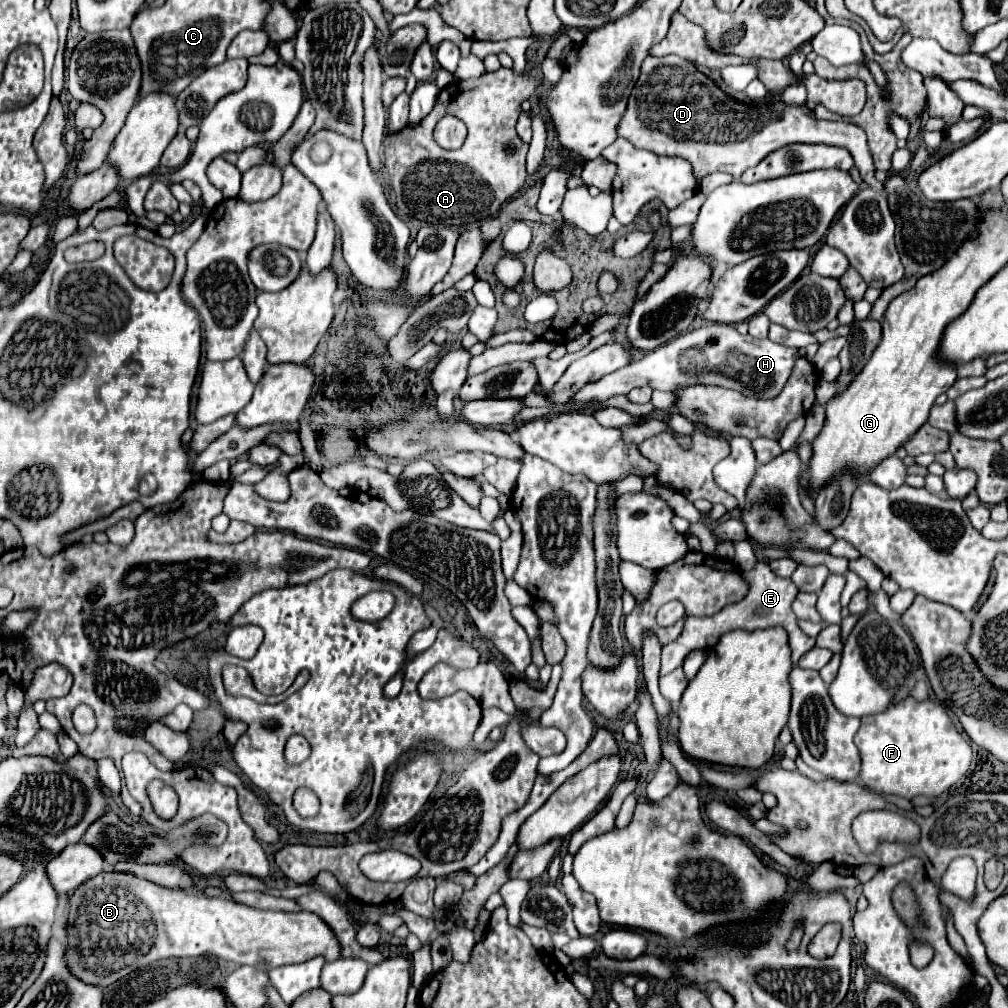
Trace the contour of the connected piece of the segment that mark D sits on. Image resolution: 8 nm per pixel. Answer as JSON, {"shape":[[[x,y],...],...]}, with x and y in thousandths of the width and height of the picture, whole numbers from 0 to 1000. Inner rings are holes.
{"shape":[[[642,56],[638,60],[636,75],[624,95],[622,109],[612,125],[612,135],[622,137],[630,147],[684,159],[693,179],[703,171],[723,171],[733,177],[761,153],[789,141],[834,145],[844,151],[856,179],[862,185],[870,185],[866,155],[862,151],[858,131],[852,125],[811,119],[799,105],[781,107],[773,99],[751,105],[733,103],[717,93],[707,79],[689,67],[689,63],[674,56]],[[686,137],[729,137],[729,141],[713,143]]]}

